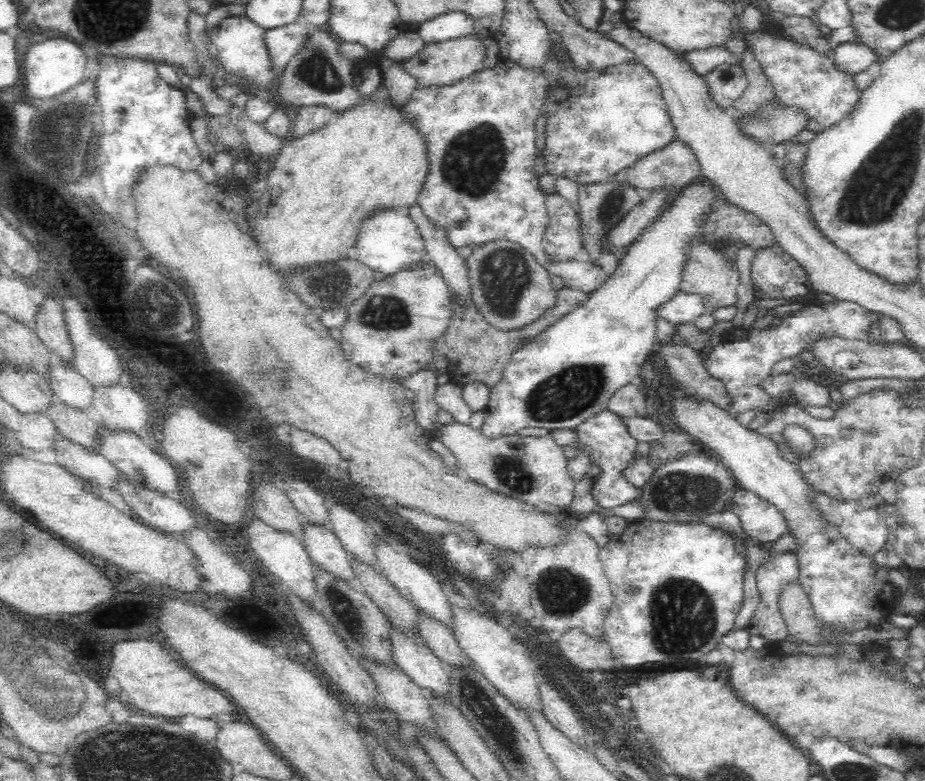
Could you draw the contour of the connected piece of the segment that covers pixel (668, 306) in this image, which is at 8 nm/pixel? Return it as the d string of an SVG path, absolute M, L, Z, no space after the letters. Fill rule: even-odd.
M676 292L672 298L662 302L662 306L656 308L656 316L676 324L676 326L688 326L694 324L698 316L706 312L706 306L700 296L688 294L688 292Z

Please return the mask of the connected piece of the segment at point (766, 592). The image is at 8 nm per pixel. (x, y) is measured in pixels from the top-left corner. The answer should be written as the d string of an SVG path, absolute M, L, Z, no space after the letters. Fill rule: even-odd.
M792 552L780 554L780 556L776 556L776 560L772 560L772 564L766 564L756 572L762 602L760 602L760 608L758 608L758 612L754 614L754 618L748 626L750 636L762 636L762 638L766 638L766 642L790 640L790 628L786 626L786 620L782 616L782 594L784 594L786 586L798 584L800 576L802 576L802 564L800 564L796 552L794 554Z

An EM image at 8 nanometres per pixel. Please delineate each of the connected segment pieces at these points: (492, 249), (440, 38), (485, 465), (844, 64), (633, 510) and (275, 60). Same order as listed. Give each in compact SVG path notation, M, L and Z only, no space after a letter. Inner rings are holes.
M500 238L488 240L474 246L474 252L466 260L470 286L472 286L472 306L480 318L498 332L514 332L536 324L548 310L558 306L560 288L552 284L552 276L538 264L536 256L522 244Z
M446 12L434 18L418 22L416 32L422 36L424 42L444 42L450 38L458 38L462 34L470 34L472 20L464 12Z
M438 424L438 434L442 434L442 442L454 452L458 464L462 468L464 478L472 478L472 482L508 498L516 498L522 504L538 506L542 502L554 504L556 508L568 508L574 502L576 480L570 478L570 470L566 468L566 458L562 446L558 446L552 436L536 438L536 436L498 436L488 438L482 430L476 430L468 424Z
M858 40L840 44L834 52L836 52L834 62L838 64L838 68L846 70L846 72L852 72L854 76L860 74L860 72L866 72L868 68L872 68L872 66L882 62L878 50L870 48L864 42L858 42Z
M684 454L670 458L662 468L658 468L652 476L652 480L642 488L644 492L644 504L648 506L650 514L642 514L642 508L638 504L626 504L616 506L614 514L628 520L682 520L682 522L698 522L698 516L710 514L724 508L724 502L730 502L726 498L726 492L736 488L734 476L730 468L706 454Z
M294 22L290 26L278 26L278 28L266 28L264 32L264 46L268 52L268 70L270 74L278 76L290 56L296 52L300 42L304 40L304 32L310 28L310 24Z

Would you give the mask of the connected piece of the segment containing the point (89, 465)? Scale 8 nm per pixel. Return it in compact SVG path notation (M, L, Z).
M56 430L52 448L56 452L58 464L68 472L78 474L80 478L86 480L96 480L104 488L114 488L114 478L118 470L96 448L86 446L84 442L76 442L66 434L62 436L60 430Z

